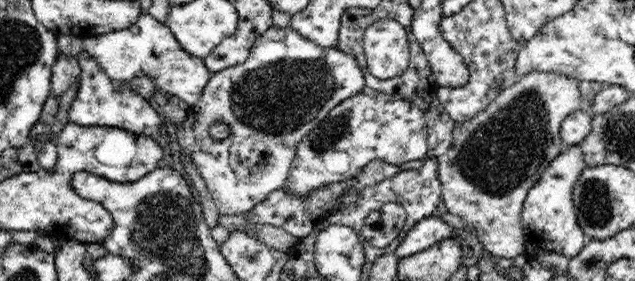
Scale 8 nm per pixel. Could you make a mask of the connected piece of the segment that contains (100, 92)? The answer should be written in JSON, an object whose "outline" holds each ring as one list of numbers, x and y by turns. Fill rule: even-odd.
{"outline":[[85,51,81,52,76,60,80,65,81,78,79,78,77,95,69,108,69,122,81,126,115,127,158,138,161,118,145,98,137,91,127,88,125,81,117,82,108,77,97,65,95,58,89,57]]}

